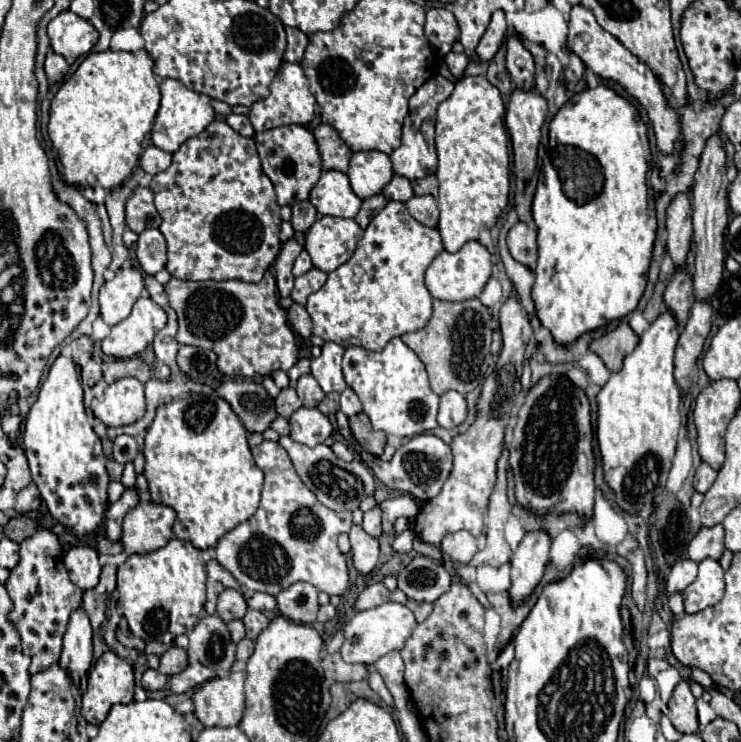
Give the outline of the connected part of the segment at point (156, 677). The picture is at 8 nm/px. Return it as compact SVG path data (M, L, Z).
M147 668L145 670L145 674L143 674L143 680L141 680L141 684L143 684L143 688L145 690L161 690L161 688L165 688L165 674L161 674L161 672L157 672L157 670L151 670L151 668Z

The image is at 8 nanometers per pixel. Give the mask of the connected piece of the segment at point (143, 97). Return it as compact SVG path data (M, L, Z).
M147 50L139 52L93 52L89 54L75 74L59 88L51 102L51 120L49 120L49 138L59 152L59 160L63 164L61 176L69 184L79 186L101 186L105 190L113 190L123 184L123 180L131 174L131 168L139 162L143 152L143 144L151 144L151 126L155 114L159 110L159 84L153 74L153 60Z

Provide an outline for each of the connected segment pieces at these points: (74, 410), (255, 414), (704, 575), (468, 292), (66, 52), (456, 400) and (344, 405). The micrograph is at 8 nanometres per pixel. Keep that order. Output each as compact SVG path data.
M65 354L55 358L39 388L39 396L27 414L23 450L29 460L33 482L51 516L71 528L75 536L97 532L107 510L107 486L111 478L105 468L107 458L103 456L101 440L85 414L83 388L79 384L75 362Z
M229 380L217 388L249 432L265 432L277 418L275 400L255 380Z
M703 560L699 564L699 576L683 590L685 614L697 614L709 606L715 606L725 594L723 568L717 560Z
M467 242L459 252L451 254L451 252L443 250L431 262L431 266L425 272L425 286L431 292L431 296L437 300L461 302L461 300L469 300L469 298L479 298L487 280L491 278L491 270L493 270L493 262L491 262L489 250L479 242Z
M65 10L59 16L55 16L49 22L47 32L51 48L57 54L65 56L69 62L83 54L89 54L89 50L95 46L99 38L95 26L89 20L73 14L71 10Z
M453 390L445 392L441 396L441 406L439 406L439 426L455 428L465 420L465 416L467 416L465 396Z
M351 388L341 392L341 402L339 404L341 404L341 412L347 414L347 416L353 416L353 414L361 412L361 400L357 398L357 394Z

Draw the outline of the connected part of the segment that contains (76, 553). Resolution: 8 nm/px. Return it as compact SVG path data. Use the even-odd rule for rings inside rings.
M75 546L63 556L63 564L69 572L71 582L81 588L89 590L99 584L99 574L101 574L101 564L99 556L91 546Z

